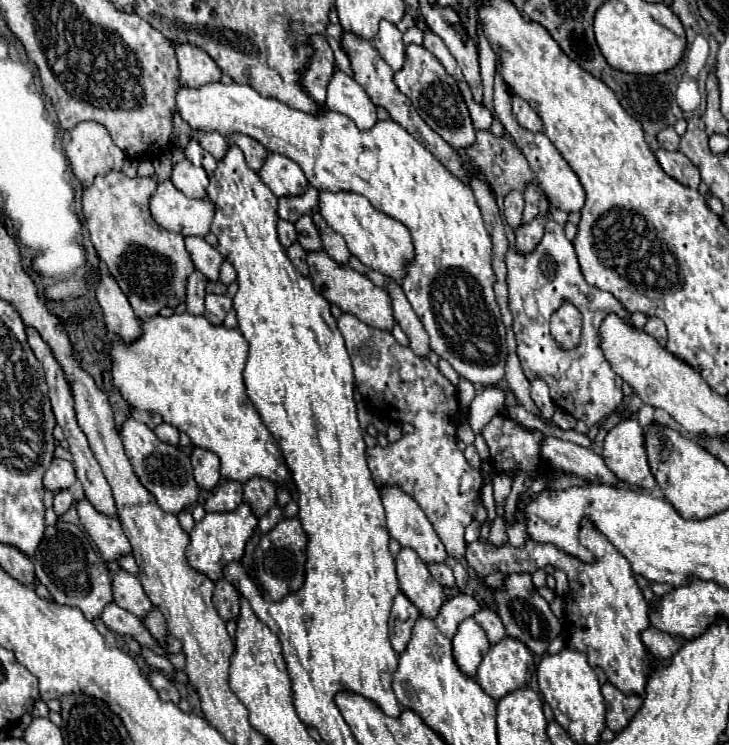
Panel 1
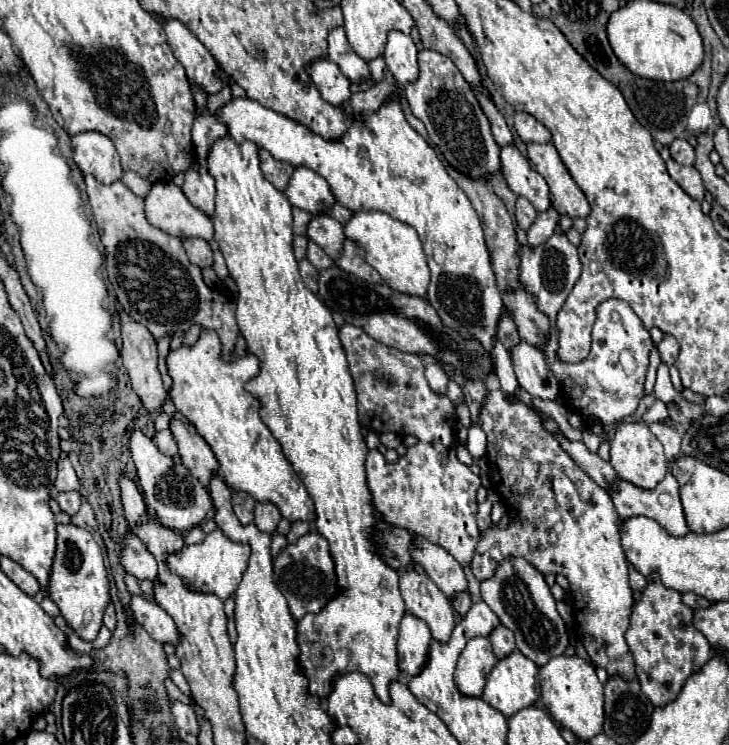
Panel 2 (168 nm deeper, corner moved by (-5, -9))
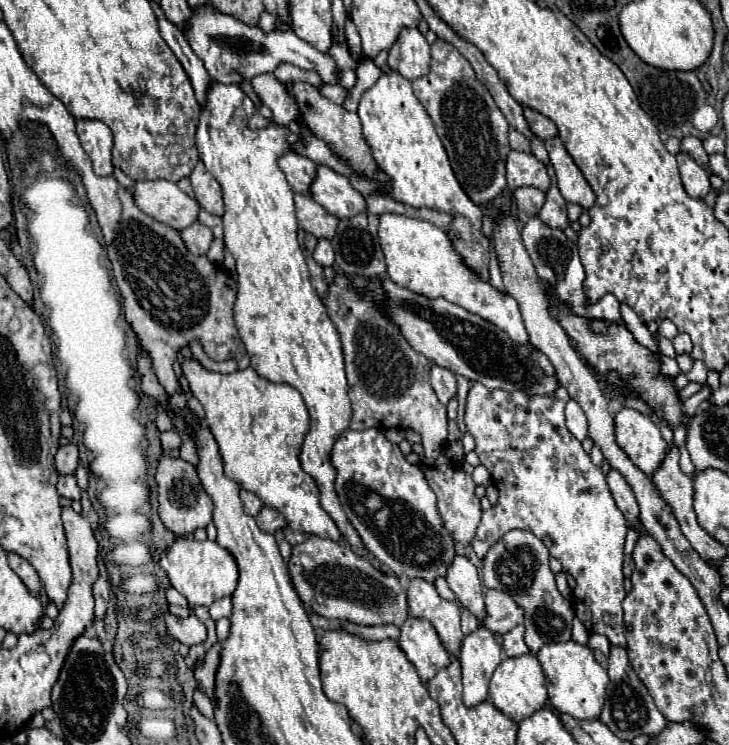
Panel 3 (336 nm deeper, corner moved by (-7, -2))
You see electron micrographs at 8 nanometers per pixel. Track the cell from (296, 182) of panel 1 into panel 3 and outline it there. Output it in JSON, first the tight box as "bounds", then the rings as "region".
{"bounds":[311,165,367,219],"region":[[[319,165],[317,177],[311,185],[311,197],[339,219],[355,217],[367,209],[365,197],[353,189],[351,181],[327,165]]]}

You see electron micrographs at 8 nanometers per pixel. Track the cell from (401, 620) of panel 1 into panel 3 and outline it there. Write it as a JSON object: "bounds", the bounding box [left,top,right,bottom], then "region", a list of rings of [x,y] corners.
{"bounds":[399,617,451,683],"region":[[[409,617],[401,625],[399,645],[415,665],[423,683],[431,681],[437,671],[445,669],[451,663],[451,657],[441,645],[437,631],[425,619]]]}

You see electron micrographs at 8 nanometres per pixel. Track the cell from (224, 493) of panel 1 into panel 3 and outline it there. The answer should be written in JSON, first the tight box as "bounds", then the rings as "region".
{"bounds":[241,489,263,517],"region":[[[241,489],[241,499],[243,499],[243,505],[245,505],[245,513],[249,513],[249,515],[253,515],[253,517],[255,517],[255,515],[261,511],[261,507],[263,507],[261,499],[259,499],[255,493],[251,493],[251,491]]]}

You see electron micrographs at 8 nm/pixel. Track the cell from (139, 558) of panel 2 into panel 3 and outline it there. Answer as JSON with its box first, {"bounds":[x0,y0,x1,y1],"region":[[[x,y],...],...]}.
{"bounds":[161,537,237,607],"region":[[[179,537],[171,547],[165,549],[161,557],[161,567],[169,575],[171,585],[187,597],[191,607],[205,605],[209,607],[213,601],[233,595],[237,587],[237,563],[229,551],[219,547],[215,541],[195,541],[193,537]]]}

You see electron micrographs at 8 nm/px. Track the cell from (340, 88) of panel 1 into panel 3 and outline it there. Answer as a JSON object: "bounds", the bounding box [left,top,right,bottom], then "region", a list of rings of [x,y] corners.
{"bounds":[185,3,337,83],"region":[[[211,3],[195,7],[187,19],[185,39],[191,45],[193,53],[203,61],[211,79],[219,83],[241,83],[253,79],[261,73],[273,73],[279,63],[291,63],[301,69],[317,71],[325,83],[337,83],[337,65],[329,53],[321,53],[311,47],[307,41],[299,39],[293,29],[273,29],[265,33],[259,25],[247,25],[233,15],[221,13]]]}

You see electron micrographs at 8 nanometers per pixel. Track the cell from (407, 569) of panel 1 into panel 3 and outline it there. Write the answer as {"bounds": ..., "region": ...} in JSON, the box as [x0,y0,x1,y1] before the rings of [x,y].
{"bounds":[407,579,465,657],"region":[[[411,579],[409,589],[407,589],[407,601],[409,601],[409,615],[419,617],[419,619],[427,619],[435,627],[435,631],[437,631],[443,647],[447,649],[447,653],[457,657],[459,651],[461,651],[461,641],[465,637],[463,631],[461,631],[461,625],[459,625],[459,621],[461,621],[459,605],[455,601],[441,599],[439,593],[435,591],[435,585],[427,583],[425,579]]]}

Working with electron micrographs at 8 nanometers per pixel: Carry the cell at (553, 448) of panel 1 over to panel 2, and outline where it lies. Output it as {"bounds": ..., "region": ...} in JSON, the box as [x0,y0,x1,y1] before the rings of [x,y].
{"bounds":[609,474,689,536],"region":[[[667,474],[655,490],[643,490],[643,488],[637,488],[633,486],[631,482],[625,482],[625,480],[617,480],[615,482],[615,488],[609,490],[611,494],[611,500],[617,508],[617,514],[621,516],[621,520],[625,518],[631,518],[631,516],[649,516],[653,520],[657,520],[669,534],[673,536],[681,536],[681,534],[687,534],[689,528],[687,528],[687,522],[685,522],[685,516],[683,516],[683,508],[681,508],[681,500],[679,500],[679,484],[677,480]]]}

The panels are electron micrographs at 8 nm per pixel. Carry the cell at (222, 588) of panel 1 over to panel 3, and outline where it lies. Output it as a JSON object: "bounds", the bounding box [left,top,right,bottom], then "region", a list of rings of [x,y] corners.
{"bounds":[209,597,231,621],"region":[[[223,597],[219,601],[215,601],[211,607],[209,607],[209,613],[211,617],[217,621],[217,619],[223,619],[223,617],[229,617],[231,615],[231,599],[229,597]]]}

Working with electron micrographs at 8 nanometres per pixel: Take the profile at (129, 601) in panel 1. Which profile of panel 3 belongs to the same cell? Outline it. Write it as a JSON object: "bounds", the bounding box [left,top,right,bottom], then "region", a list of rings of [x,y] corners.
{"bounds":[163,613,207,647],"region":[[[165,613],[163,619],[165,619],[165,623],[167,623],[169,633],[171,633],[177,641],[181,641],[183,645],[187,645],[187,647],[199,645],[199,643],[203,643],[203,641],[207,639],[207,629],[205,629],[205,625],[195,617],[195,613],[191,613],[187,619],[179,619],[179,617],[171,615],[171,613]]]}

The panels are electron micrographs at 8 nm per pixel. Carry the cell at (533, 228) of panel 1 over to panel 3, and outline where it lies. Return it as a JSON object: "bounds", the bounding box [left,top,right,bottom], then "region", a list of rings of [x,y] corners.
{"bounds":[539,169,569,229],"region":[[[549,169],[549,177],[551,177],[551,187],[547,191],[547,199],[545,199],[543,209],[539,211],[539,217],[551,229],[565,229],[569,225],[569,219],[567,219],[567,203],[565,203],[563,195],[557,189],[553,169]]]}

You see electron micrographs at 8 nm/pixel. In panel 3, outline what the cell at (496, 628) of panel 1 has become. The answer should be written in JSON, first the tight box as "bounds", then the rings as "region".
{"bounds":[503,625,529,657],"region":[[[519,625],[519,627],[515,627],[503,635],[503,649],[509,657],[519,657],[519,655],[529,653],[529,647],[525,645],[523,633],[525,633],[525,627]]]}

